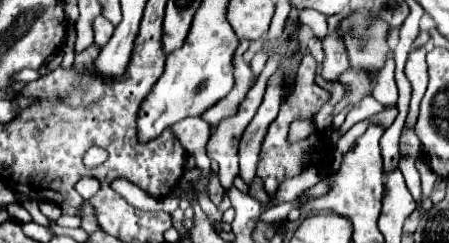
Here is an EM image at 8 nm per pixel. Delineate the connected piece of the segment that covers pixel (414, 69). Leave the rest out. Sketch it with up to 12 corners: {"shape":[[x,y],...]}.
{"shape":[[416,47],[406,61],[412,85],[404,127],[412,129],[428,85],[426,49]]}

